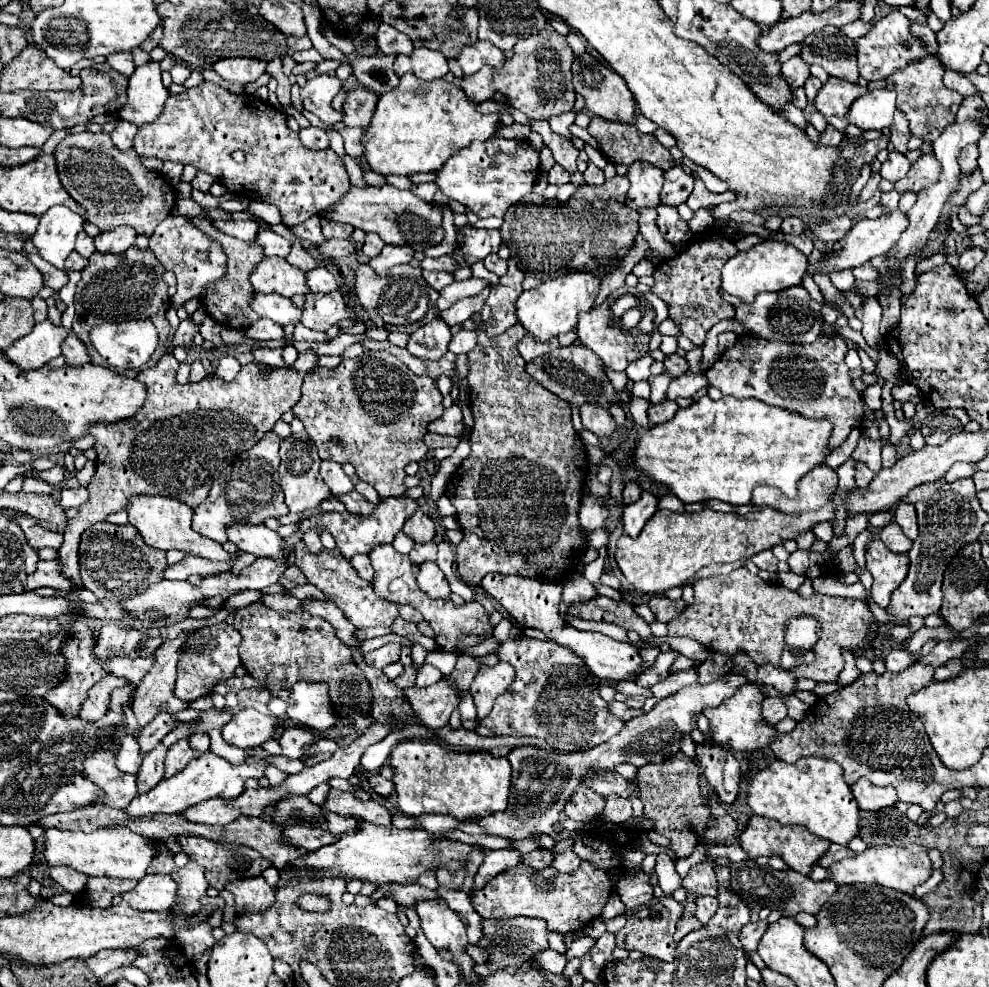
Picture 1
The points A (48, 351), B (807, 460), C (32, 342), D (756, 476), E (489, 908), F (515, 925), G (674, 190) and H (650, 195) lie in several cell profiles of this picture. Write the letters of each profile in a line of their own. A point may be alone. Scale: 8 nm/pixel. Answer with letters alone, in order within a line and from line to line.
A C
B D
E
F
G
H

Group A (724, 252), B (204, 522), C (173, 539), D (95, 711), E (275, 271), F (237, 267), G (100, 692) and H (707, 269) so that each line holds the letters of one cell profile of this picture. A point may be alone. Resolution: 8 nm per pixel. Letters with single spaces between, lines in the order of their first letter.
A H
B
C
D G
E
F

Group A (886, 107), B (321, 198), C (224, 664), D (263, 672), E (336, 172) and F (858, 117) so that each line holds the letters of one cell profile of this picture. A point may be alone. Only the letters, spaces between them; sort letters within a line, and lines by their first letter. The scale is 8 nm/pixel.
A F
B E
C
D

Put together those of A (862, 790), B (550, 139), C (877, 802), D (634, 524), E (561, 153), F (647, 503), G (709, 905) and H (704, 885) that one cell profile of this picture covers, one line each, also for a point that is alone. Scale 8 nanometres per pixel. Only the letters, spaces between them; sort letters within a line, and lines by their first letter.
A C
B E
D F
G
H

